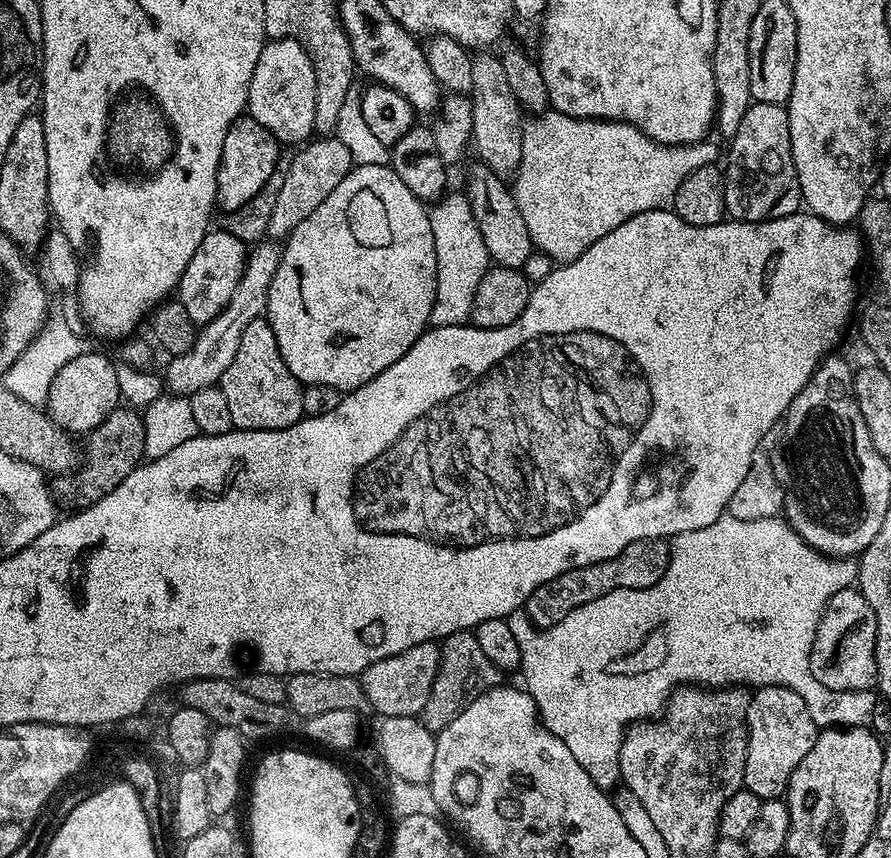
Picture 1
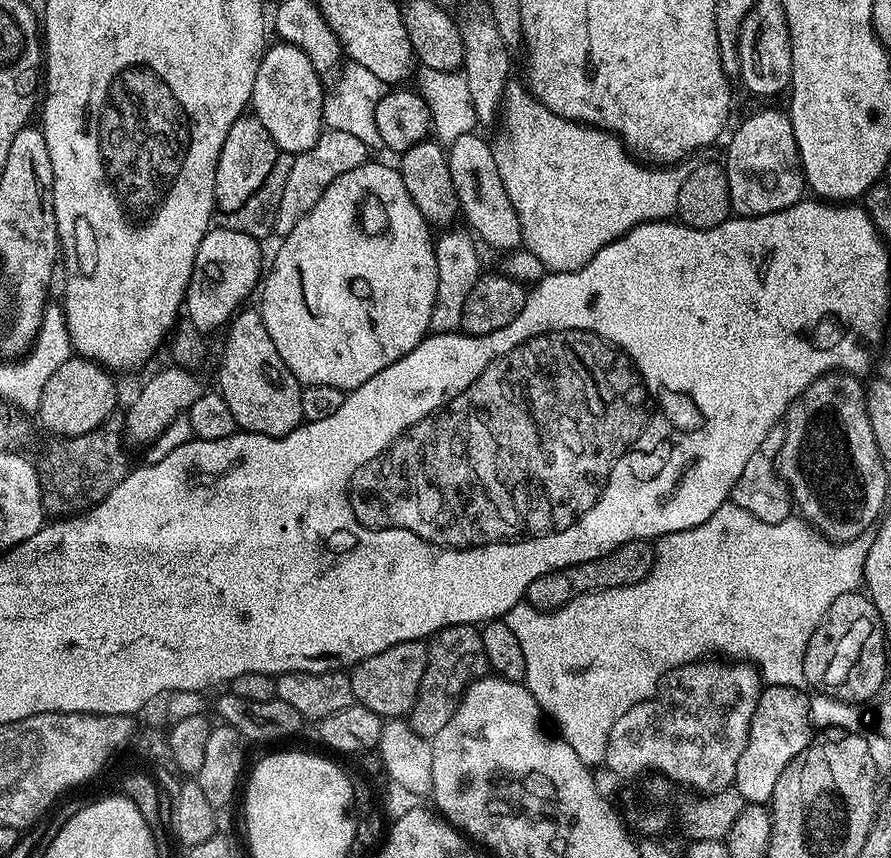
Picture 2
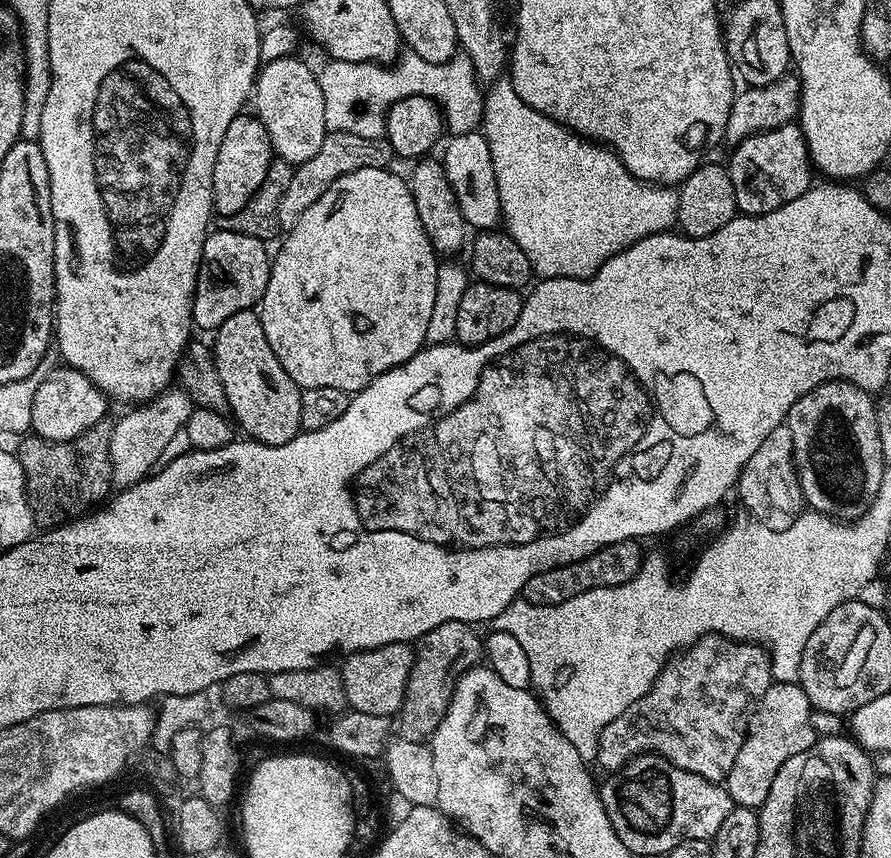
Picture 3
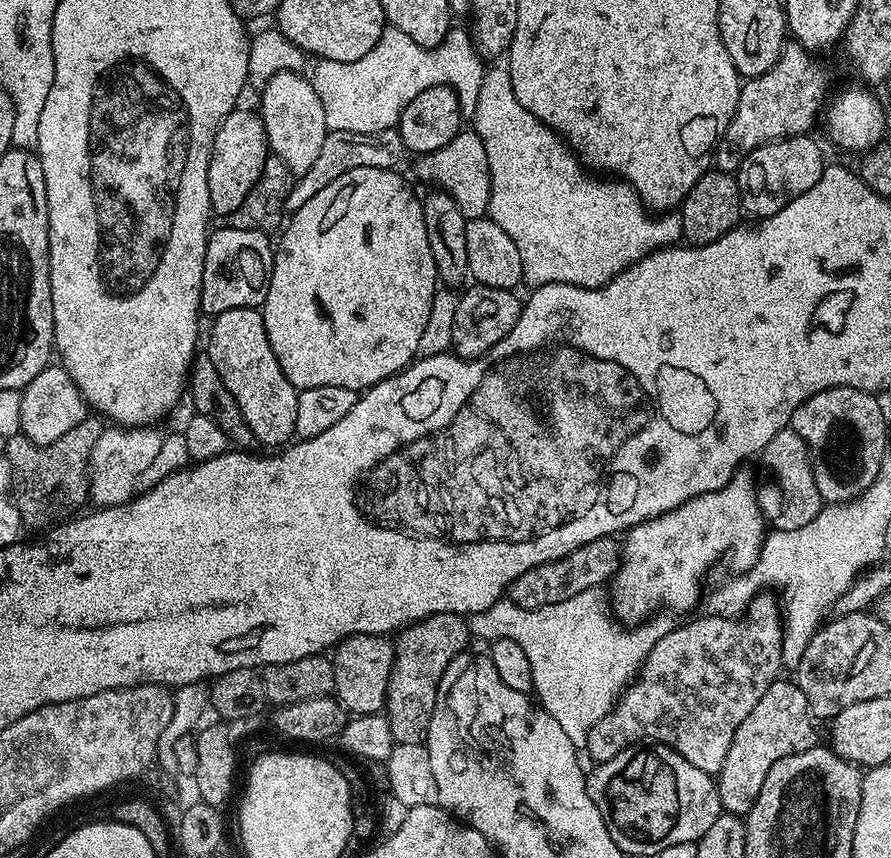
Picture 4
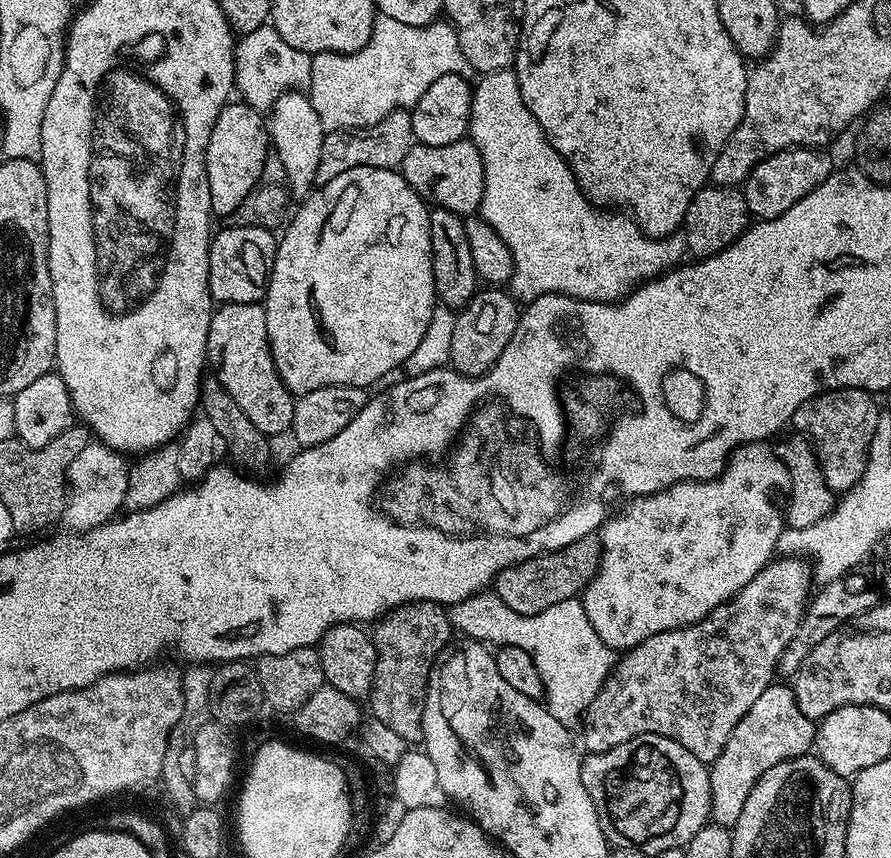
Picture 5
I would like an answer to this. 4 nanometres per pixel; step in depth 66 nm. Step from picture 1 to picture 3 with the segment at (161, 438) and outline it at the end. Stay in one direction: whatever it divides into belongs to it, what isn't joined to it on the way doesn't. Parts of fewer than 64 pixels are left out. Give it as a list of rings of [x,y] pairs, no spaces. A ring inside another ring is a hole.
[[[169,386],[152,400],[129,407],[128,413],[112,425],[108,451],[108,461],[112,467],[111,483],[117,489],[129,488],[131,484],[145,479],[157,465],[168,464],[174,458],[189,452],[192,443],[183,430],[193,407],[190,394],[179,386]]]

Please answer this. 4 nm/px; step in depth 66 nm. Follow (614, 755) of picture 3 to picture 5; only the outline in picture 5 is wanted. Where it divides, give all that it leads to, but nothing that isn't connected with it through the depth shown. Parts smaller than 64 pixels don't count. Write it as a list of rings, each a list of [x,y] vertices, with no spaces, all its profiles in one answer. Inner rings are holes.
[[[781,555],[779,558],[769,560],[765,568],[758,570],[758,574],[754,574],[754,578],[750,578],[750,582],[746,582],[746,586],[742,586],[742,590],[737,596],[733,596],[722,606],[718,606],[713,612],[706,614],[706,618],[702,618],[685,628],[675,628],[674,630],[666,630],[662,634],[654,634],[638,646],[627,649],[612,667],[612,673],[606,678],[602,690],[598,690],[594,702],[590,702],[590,706],[584,711],[582,717],[584,729],[580,732],[581,737],[579,736],[583,751],[585,753],[605,752],[630,738],[644,736],[649,732],[666,738],[674,738],[674,742],[686,746],[686,750],[690,750],[690,754],[694,754],[694,758],[698,758],[702,763],[710,766],[716,761],[718,754],[722,754],[734,726],[738,726],[738,722],[744,717],[746,710],[750,710],[750,706],[754,706],[755,700],[762,695],[762,690],[766,690],[774,683],[782,652],[786,650],[790,640],[794,638],[799,623],[802,622],[805,608],[807,608],[809,599],[813,595],[814,587],[812,588],[812,584],[814,585],[814,572],[807,559],[799,556]]]

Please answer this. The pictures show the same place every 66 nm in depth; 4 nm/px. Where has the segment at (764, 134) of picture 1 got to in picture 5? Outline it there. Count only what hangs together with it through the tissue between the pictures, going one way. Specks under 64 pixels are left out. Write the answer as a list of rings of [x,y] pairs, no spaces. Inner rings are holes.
[[[790,148],[786,152],[779,152],[773,156],[767,156],[762,162],[750,170],[750,174],[744,179],[742,191],[744,201],[749,213],[757,221],[778,218],[778,214],[786,214],[798,198],[806,198],[810,190],[814,190],[834,171],[834,163],[827,156],[827,151],[818,148]]]

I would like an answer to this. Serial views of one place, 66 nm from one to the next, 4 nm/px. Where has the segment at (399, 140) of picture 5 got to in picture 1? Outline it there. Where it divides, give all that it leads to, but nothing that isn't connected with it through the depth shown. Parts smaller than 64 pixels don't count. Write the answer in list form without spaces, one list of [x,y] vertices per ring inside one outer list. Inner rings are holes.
[[[337,138],[316,139],[305,143],[300,148],[301,152],[284,168],[282,190],[278,190],[278,202],[274,202],[274,214],[270,214],[268,227],[268,236],[273,241],[283,241],[294,230],[294,226],[302,222],[302,218],[310,218],[310,214],[314,214],[314,210],[326,202],[326,194],[330,194],[330,190],[334,190],[334,186],[338,186],[338,182],[342,182],[342,178],[346,178],[346,174],[354,167],[351,152],[342,141]]]

